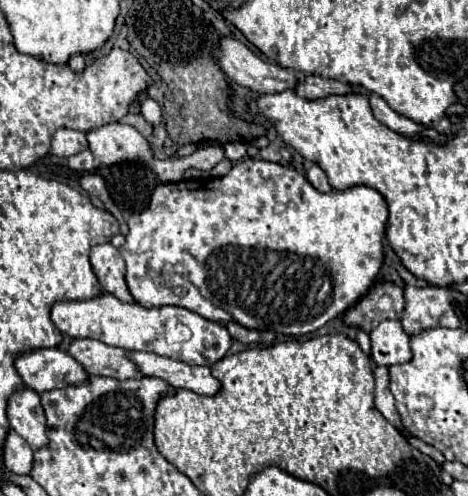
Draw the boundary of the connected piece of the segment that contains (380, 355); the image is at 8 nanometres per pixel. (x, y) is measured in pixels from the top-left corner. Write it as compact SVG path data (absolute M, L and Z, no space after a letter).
M385 320L371 330L371 360L377 366L395 366L411 360L409 334L399 320Z

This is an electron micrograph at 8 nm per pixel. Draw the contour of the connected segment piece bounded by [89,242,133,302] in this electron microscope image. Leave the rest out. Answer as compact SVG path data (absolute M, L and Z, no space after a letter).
M109 242L93 246L89 252L89 260L93 272L101 284L101 288L123 302L133 302L127 284L125 284L125 260L119 250Z

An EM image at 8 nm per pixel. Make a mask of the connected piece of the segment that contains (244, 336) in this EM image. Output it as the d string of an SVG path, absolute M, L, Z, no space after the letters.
M227 322L225 328L229 330L229 334L231 334L233 338L237 338L237 340L243 342L243 344L257 344L257 342L261 340L261 332L259 332L259 330L245 328L245 326L237 324L237 322Z

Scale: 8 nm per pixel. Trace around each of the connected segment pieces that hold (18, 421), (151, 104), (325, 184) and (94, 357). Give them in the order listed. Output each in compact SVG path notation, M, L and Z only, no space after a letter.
M29 388L17 390L7 404L7 418L11 428L27 440L27 444L37 450L47 444L45 436L45 414L37 400L37 392Z
M147 98L147 100L141 104L141 114L143 114L143 118L145 118L149 124L153 124L153 126L161 124L161 108L159 108L159 104L157 104L155 100Z
M313 166L309 172L307 172L307 180L313 184L313 188L315 190L319 190L319 192L331 192L333 188L331 188L331 184L329 184L329 180L327 180L327 174L319 168L319 166Z
M73 340L67 354L73 356L87 374L111 376L117 380L143 376L127 358L123 348L107 346L101 340Z

